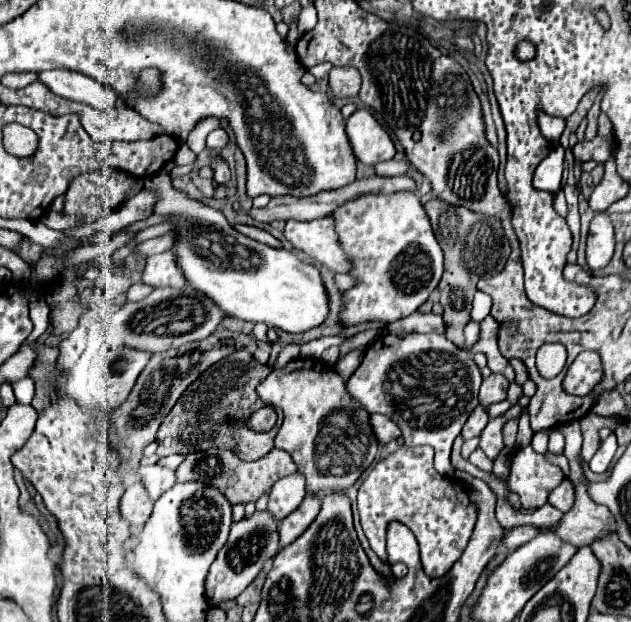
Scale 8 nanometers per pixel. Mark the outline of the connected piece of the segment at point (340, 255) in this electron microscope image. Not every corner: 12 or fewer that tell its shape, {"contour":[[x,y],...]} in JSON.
{"contour":[[330,216],[286,220],[284,236],[319,269],[348,274]]}

